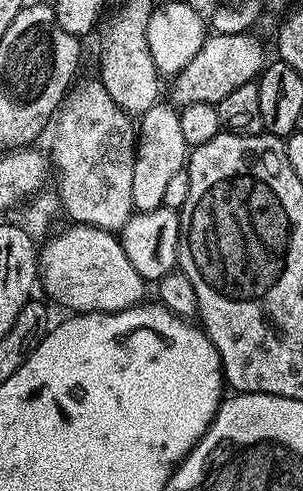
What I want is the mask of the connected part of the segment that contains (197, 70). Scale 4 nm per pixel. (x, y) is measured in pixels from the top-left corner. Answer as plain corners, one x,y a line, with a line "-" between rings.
211,33
206,36
204,43
178,74
174,76
175,84
171,87
170,102
176,108
182,109
194,103
218,104
233,89
252,82
260,74
265,58
259,49
258,43
250,34
220,35

